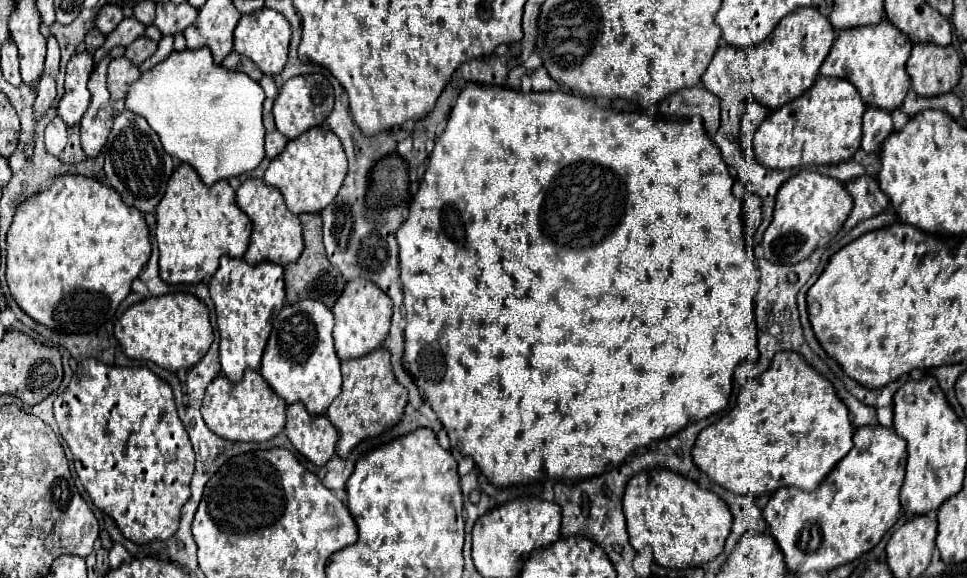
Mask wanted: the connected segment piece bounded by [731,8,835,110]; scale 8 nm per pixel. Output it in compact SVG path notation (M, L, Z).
M817 8L793 10L775 26L765 42L747 49L747 64L743 67L741 76L731 76L731 82L745 81L741 82L741 88L749 97L775 110L799 98L807 88L811 88L833 42L833 26Z

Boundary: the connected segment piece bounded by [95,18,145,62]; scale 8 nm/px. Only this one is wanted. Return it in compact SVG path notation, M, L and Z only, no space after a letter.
M125 18L109 36L107 36L107 42L103 48L99 48L95 52L95 62L99 62L107 52L111 52L113 46L121 44L121 46L129 46L133 40L145 36L145 24L141 24L139 20L135 18Z

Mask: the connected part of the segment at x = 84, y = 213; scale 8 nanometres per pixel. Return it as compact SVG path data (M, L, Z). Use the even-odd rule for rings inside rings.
M65 174L57 176L49 190L29 196L17 208L7 232L7 284L21 310L39 324L65 334L93 332L115 316L117 306L131 292L131 282L141 274L149 256L149 230L139 210L127 206L113 188L93 178Z

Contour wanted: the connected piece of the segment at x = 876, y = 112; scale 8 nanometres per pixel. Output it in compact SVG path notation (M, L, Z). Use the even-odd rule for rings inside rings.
M867 108L863 116L863 140L861 148L865 152L875 152L883 144L883 140L893 132L893 120L889 112L879 108Z

